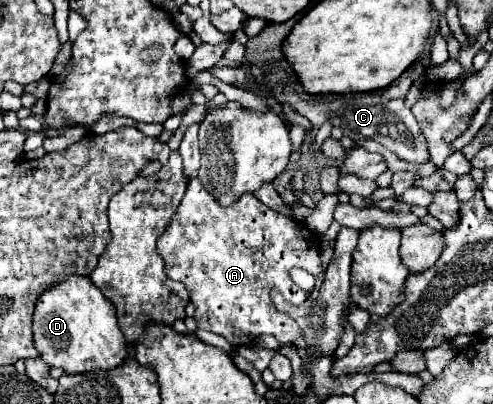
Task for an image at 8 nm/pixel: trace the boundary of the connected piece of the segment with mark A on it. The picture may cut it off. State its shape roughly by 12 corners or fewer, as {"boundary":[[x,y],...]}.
{"boundary":[[198,178],[158,238],[198,328],[232,346],[302,336],[270,290],[311,292],[320,240],[254,194]]}

